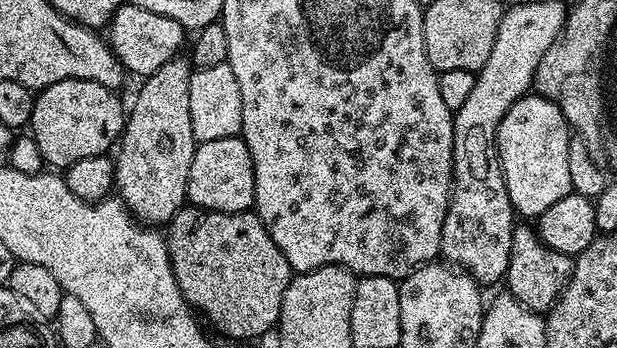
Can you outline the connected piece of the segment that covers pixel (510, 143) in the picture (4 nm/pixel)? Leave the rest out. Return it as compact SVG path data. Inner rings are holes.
M525 95L506 111L496 132L496 150L510 203L521 218L538 219L546 207L554 207L558 199L573 192L567 163L569 140L568 120L550 99Z

